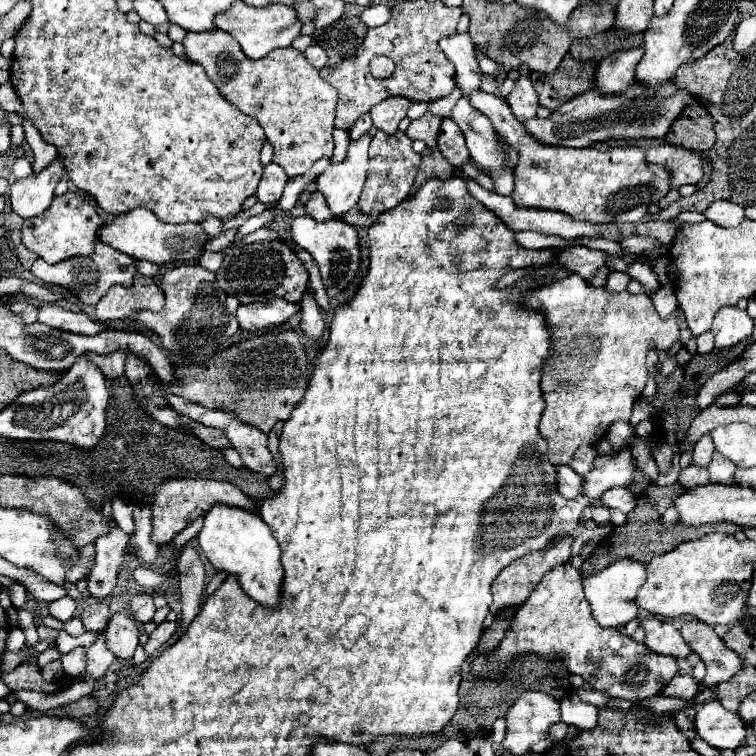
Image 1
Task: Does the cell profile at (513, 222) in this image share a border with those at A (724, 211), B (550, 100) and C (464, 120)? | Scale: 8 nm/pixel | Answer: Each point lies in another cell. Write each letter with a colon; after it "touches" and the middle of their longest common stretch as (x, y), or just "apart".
A: apart
B: apart
C: touches (502, 194)

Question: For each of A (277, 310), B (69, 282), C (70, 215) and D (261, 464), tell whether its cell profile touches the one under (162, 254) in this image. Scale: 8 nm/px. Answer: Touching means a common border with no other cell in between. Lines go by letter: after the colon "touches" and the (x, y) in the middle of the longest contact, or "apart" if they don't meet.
A: apart
B: touches (117, 249)
C: touches (98, 231)
D: apart

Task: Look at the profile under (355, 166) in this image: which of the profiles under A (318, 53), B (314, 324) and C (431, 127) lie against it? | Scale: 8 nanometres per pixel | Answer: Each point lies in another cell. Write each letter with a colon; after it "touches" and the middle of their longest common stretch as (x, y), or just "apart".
A: apart
B: apart
C: apart

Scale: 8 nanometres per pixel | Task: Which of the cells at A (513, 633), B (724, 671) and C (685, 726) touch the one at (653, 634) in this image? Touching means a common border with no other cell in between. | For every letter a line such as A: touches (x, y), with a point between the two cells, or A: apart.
A: touches (658, 653)
B: touches (686, 642)
C: apart

